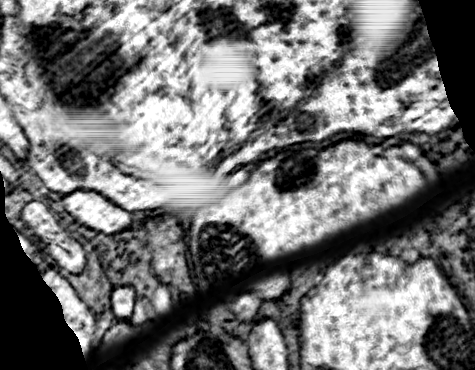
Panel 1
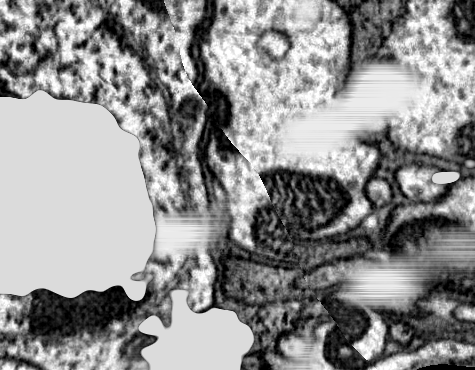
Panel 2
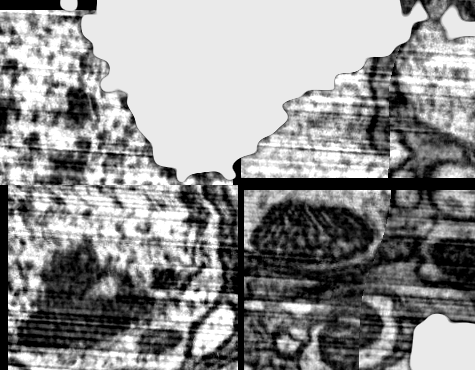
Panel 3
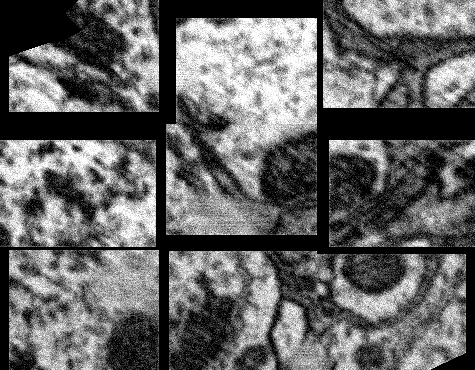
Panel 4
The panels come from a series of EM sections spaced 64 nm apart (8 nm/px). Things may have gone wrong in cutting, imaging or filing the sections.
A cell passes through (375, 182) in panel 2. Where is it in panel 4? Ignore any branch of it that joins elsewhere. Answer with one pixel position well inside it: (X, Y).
(397, 100)

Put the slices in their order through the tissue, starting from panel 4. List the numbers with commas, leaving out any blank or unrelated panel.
4, 3, 1, 2

